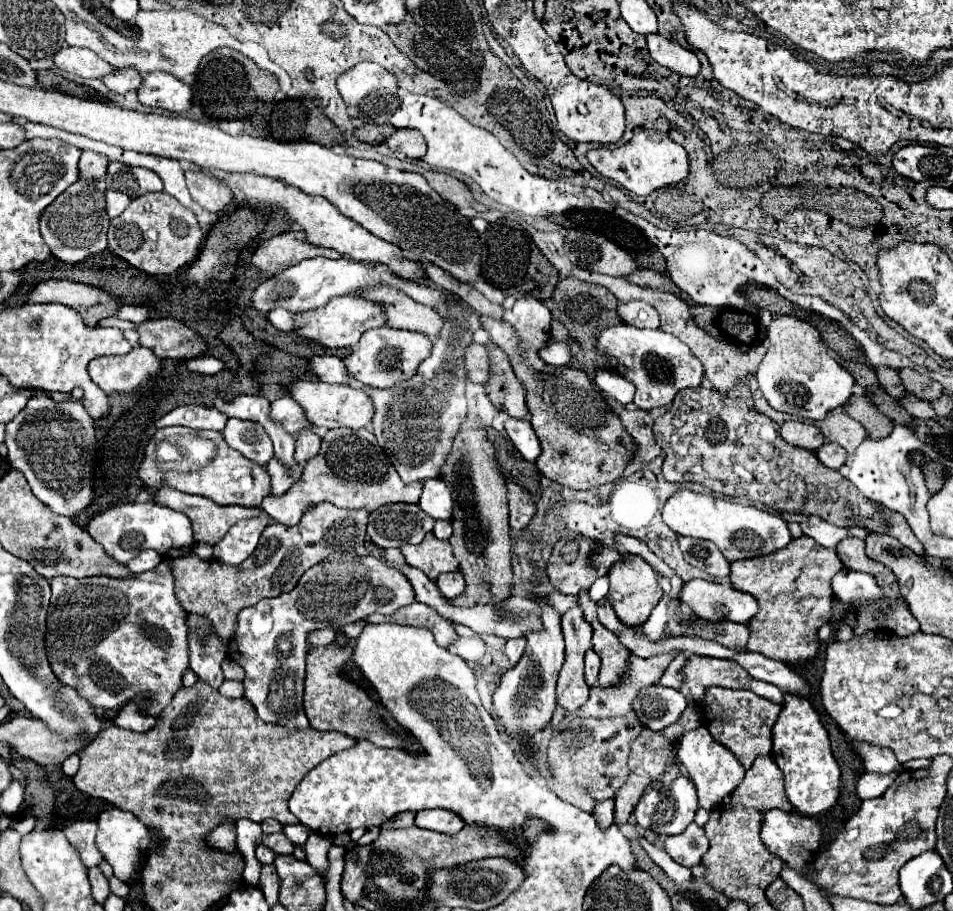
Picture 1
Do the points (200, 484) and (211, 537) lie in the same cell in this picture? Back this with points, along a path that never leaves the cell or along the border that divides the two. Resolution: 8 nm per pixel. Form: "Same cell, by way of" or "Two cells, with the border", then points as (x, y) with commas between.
Two cells, with the border (151, 493), (156, 493), (162, 488), (168, 487), (185, 492), (186, 494), (205, 496), (221, 505), (238, 505), (248, 508), (260, 507)

